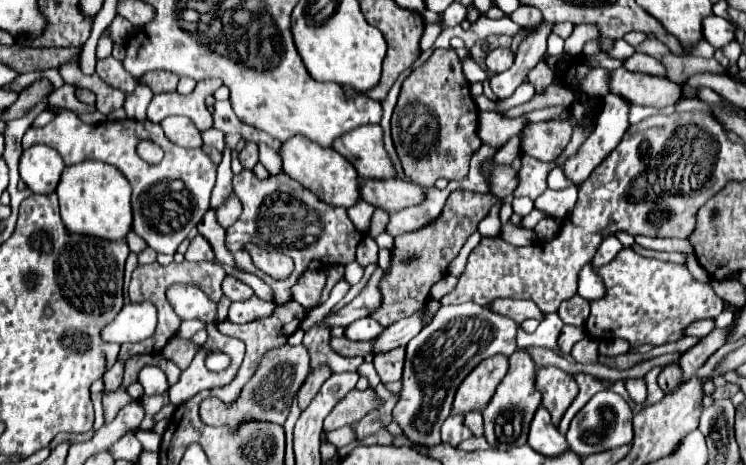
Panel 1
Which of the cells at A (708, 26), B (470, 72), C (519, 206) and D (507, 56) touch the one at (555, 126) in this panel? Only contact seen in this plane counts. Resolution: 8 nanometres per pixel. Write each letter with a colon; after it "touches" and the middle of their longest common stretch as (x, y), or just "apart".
A: apart
B: apart
C: apart
D: apart

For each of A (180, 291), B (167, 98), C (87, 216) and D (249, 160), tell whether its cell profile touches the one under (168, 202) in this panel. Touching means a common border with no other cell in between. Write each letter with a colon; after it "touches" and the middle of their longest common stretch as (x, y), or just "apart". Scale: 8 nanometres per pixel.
A: apart
B: touches (152, 122)
C: touches (123, 175)
D: apart

